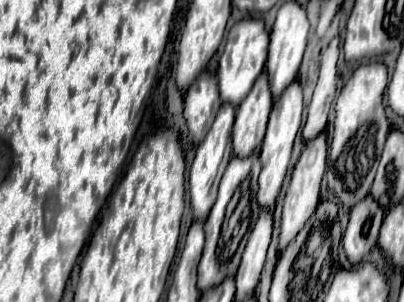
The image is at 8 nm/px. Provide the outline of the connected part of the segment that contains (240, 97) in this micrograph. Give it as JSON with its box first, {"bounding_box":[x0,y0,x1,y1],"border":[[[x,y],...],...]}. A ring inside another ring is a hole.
{"bounding_box":[218,19,268,107],"border":[[[244,19],[230,29],[224,53],[218,63],[218,87],[222,103],[232,103],[234,107],[238,107],[244,101],[244,97],[250,93],[250,87],[264,69],[266,55],[268,55],[268,31],[262,19]]]}

